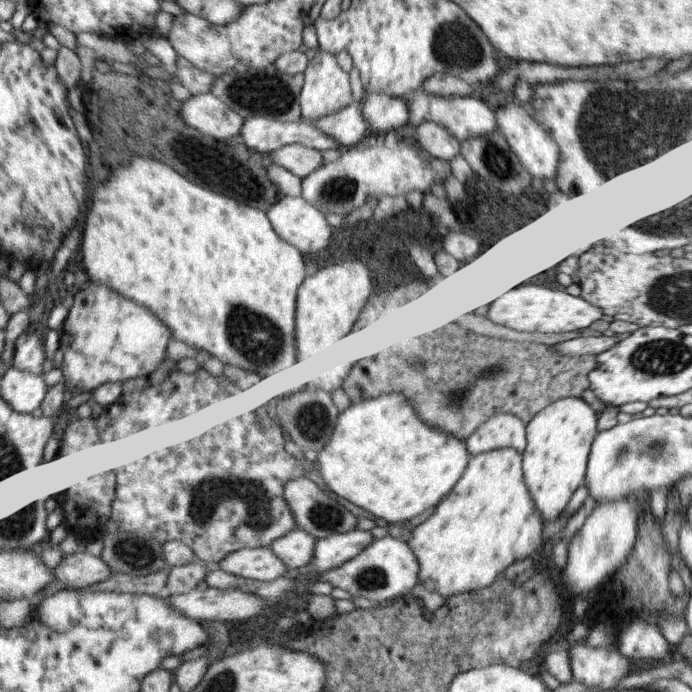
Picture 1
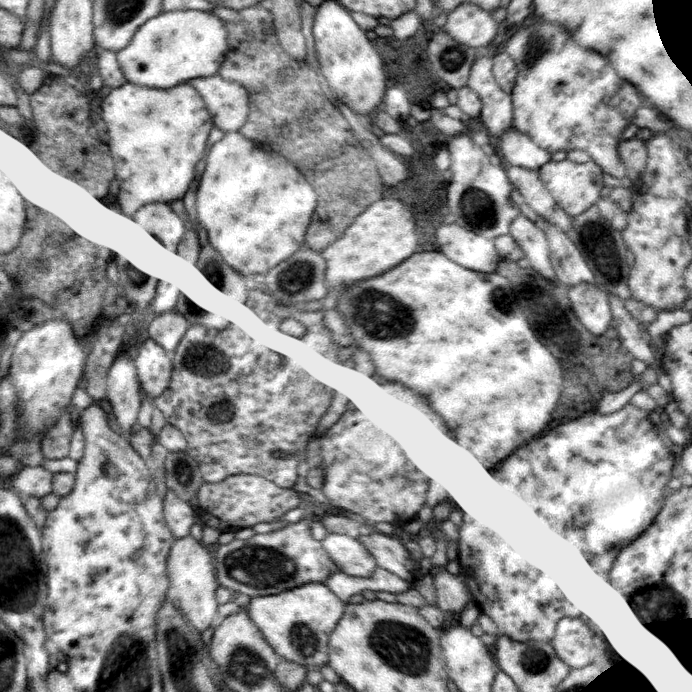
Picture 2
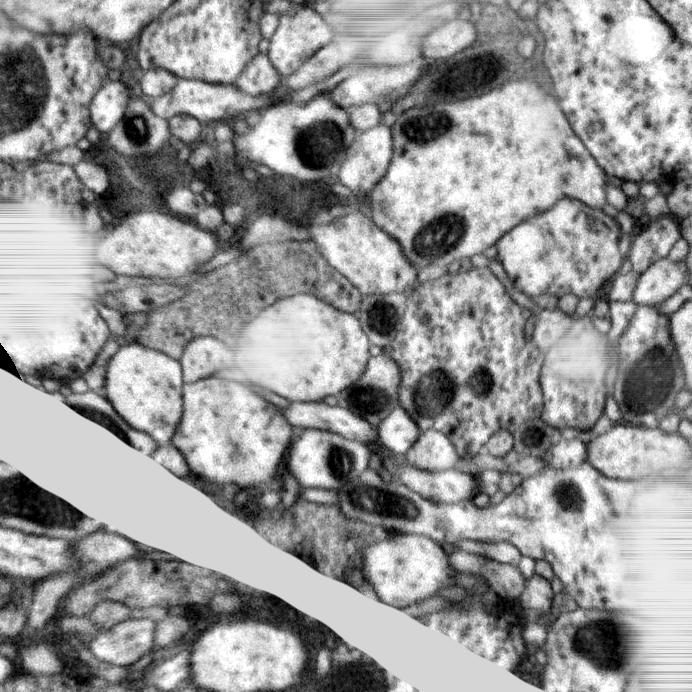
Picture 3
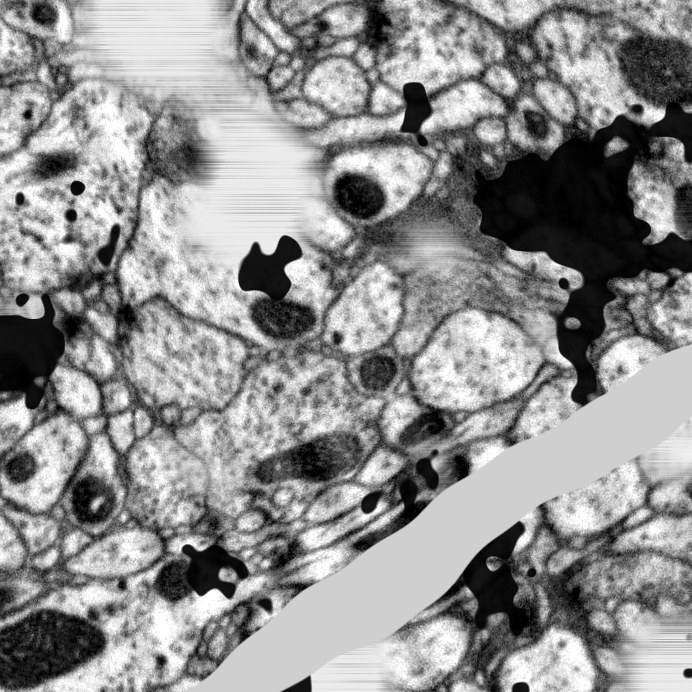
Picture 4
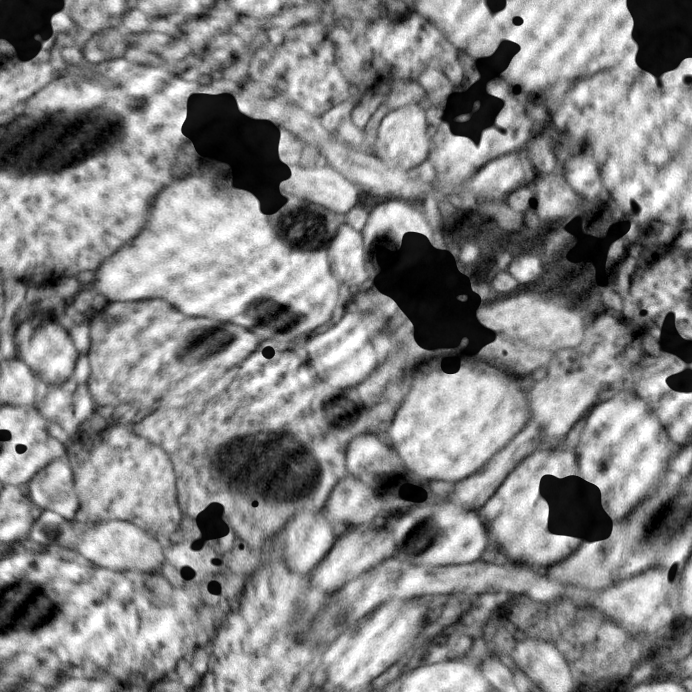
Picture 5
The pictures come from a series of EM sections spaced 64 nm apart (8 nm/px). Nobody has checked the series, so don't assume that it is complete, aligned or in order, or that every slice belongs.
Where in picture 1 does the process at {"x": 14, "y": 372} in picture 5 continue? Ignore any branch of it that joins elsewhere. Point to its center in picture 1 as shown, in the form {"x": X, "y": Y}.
{"x": 23, "y": 389}

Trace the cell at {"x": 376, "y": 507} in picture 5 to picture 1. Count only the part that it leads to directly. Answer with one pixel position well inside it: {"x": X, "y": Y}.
{"x": 295, "y": 550}

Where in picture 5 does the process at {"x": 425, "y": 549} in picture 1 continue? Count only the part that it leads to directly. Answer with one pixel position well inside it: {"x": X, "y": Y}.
{"x": 535, "y": 515}

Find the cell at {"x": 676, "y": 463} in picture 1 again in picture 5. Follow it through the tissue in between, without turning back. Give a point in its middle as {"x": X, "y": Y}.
{"x": 666, "y": 532}

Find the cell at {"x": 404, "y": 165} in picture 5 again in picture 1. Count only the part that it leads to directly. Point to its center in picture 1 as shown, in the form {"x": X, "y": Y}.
{"x": 322, "y": 91}

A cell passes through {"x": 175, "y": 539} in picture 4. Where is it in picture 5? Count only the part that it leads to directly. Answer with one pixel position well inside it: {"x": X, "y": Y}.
{"x": 195, "y": 561}

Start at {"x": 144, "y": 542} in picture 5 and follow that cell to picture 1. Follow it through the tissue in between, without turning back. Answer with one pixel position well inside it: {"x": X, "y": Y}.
{"x": 9, "y": 573}

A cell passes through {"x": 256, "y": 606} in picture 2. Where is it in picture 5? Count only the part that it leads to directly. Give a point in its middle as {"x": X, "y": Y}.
{"x": 9, "y": 446}

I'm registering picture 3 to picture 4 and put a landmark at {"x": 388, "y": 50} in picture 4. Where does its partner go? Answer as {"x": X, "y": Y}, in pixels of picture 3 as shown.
{"x": 248, "y": 30}

